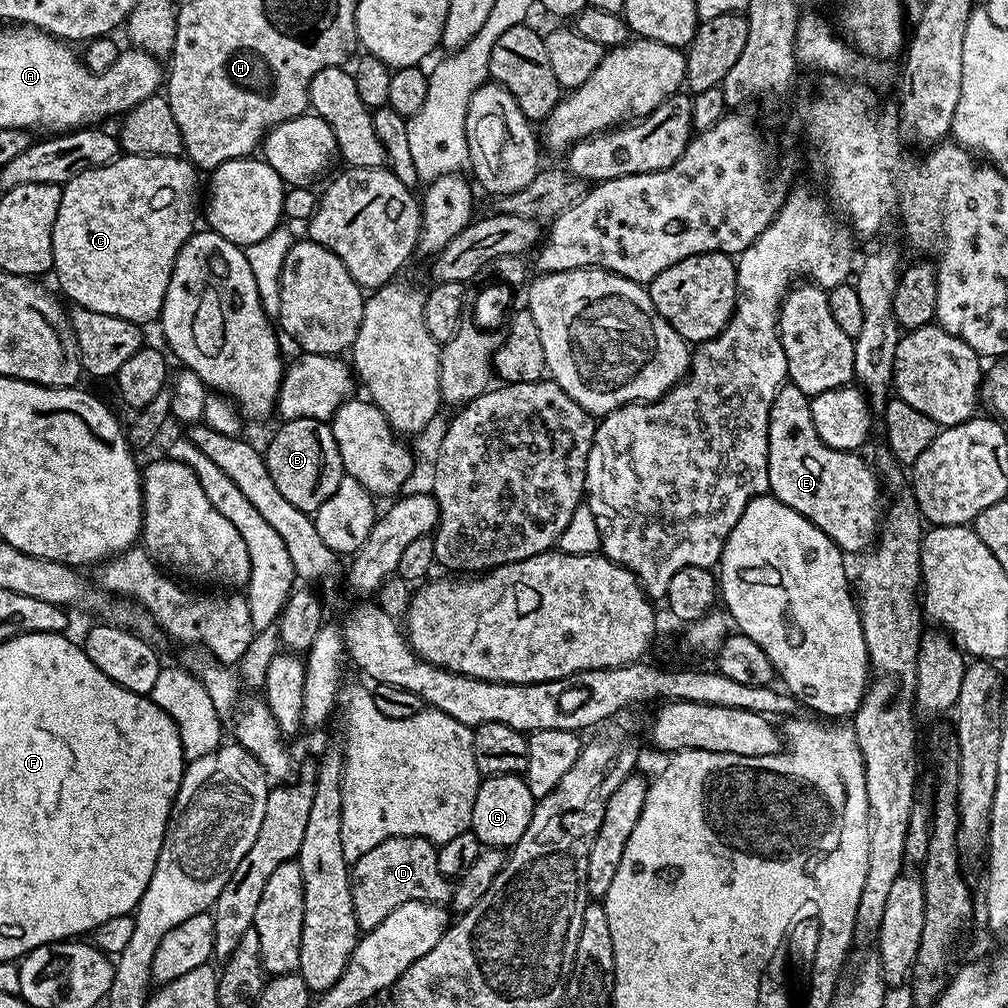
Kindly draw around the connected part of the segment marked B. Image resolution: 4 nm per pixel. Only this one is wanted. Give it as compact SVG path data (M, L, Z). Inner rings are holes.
M294 418L279 426L281 428L273 434L268 449L264 448L262 452L270 478L290 505L304 513L315 514L322 502L338 490L338 482L346 475L342 454L338 454L338 442L334 442L332 425L314 418Z

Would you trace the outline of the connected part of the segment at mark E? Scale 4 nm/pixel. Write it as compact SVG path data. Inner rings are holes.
M791 382L784 383L778 394L774 394L768 423L768 487L771 495L777 500L798 510L798 514L814 522L814 526L825 532L839 546L841 552L863 553L873 547L882 524L880 484L876 481L871 466L860 457L860 454L834 450L826 446L822 438L818 438L818 430L814 430L814 418L810 414L811 405L809 396Z

